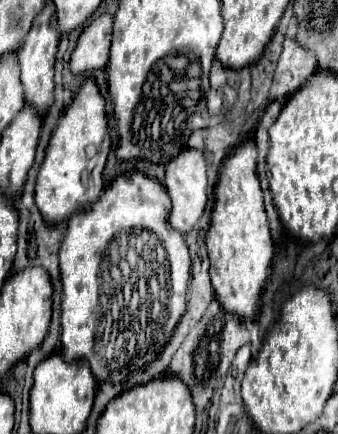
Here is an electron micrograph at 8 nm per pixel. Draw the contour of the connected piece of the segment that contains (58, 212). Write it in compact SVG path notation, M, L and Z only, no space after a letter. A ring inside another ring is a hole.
M88 78L88 80L84 80L80 92L72 98L70 106L62 112L58 126L54 128L54 132L50 136L44 162L36 176L34 198L36 198L36 206L38 206L40 214L44 216L44 220L48 220L48 224L66 220L68 216L72 216L72 212L78 212L80 208L86 208L88 204L94 204L98 200L100 192L104 190L102 170L106 166L110 148L112 148L112 136L110 136L110 128L108 128L108 120L106 120L106 100L102 98L102 94L98 90L96 78Z

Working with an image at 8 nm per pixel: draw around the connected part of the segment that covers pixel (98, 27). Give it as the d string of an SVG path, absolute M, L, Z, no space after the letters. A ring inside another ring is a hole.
M100 14L80 34L70 58L72 74L100 70L108 64L112 40L112 14Z

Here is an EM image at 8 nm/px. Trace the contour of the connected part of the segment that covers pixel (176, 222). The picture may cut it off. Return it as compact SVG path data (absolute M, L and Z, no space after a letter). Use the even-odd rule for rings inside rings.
M184 148L166 164L166 178L164 186L172 198L172 212L170 212L170 224L178 232L186 234L194 228L200 214L204 212L204 206L208 202L208 184L206 184L206 162L204 154L196 148Z

